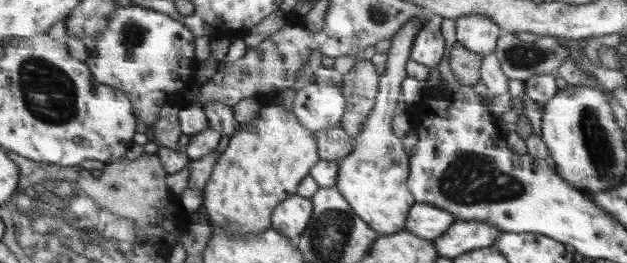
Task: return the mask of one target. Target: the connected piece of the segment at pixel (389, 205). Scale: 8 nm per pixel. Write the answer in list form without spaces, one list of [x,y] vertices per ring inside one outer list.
[[[411,18],[391,40],[387,69],[378,80],[378,93],[373,110],[367,114],[361,132],[354,138],[355,148],[339,162],[337,189],[351,205],[353,212],[379,234],[395,234],[405,230],[407,216],[415,199],[406,184],[409,158],[403,152],[401,140],[393,130],[396,106],[402,98],[402,80],[407,77],[406,64],[410,51],[422,29],[420,18]]]

